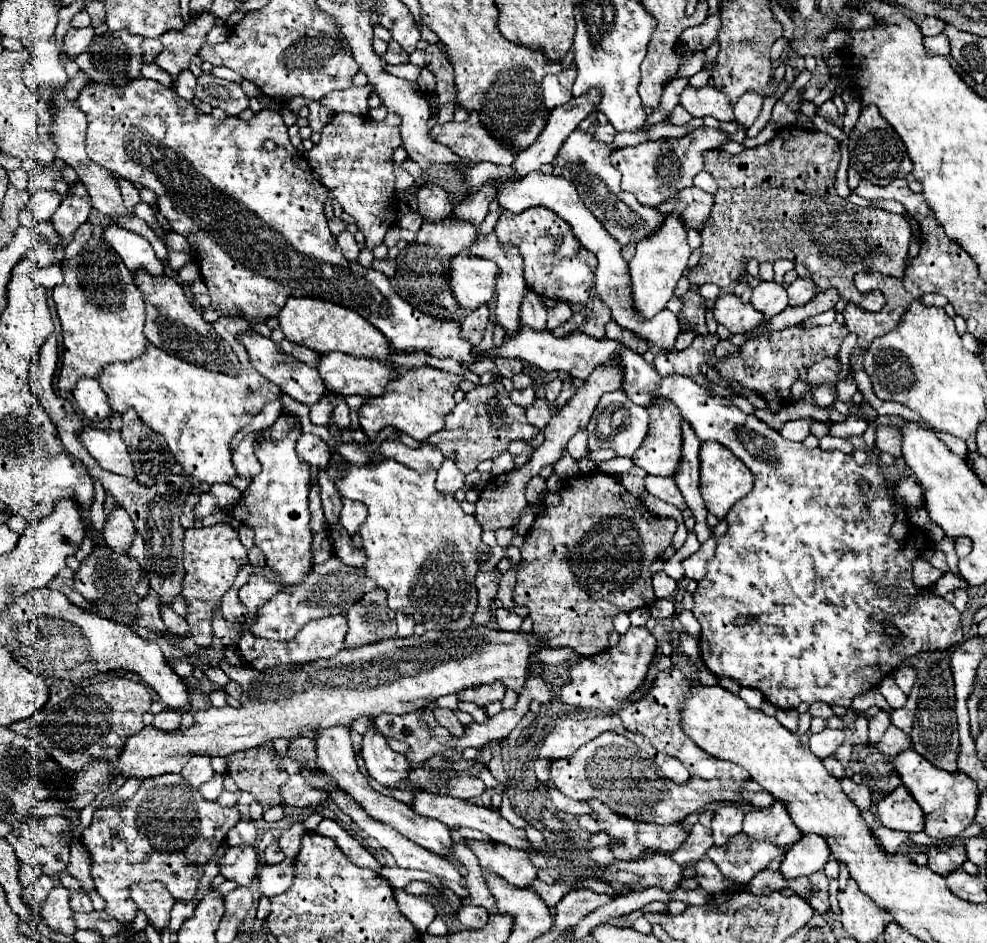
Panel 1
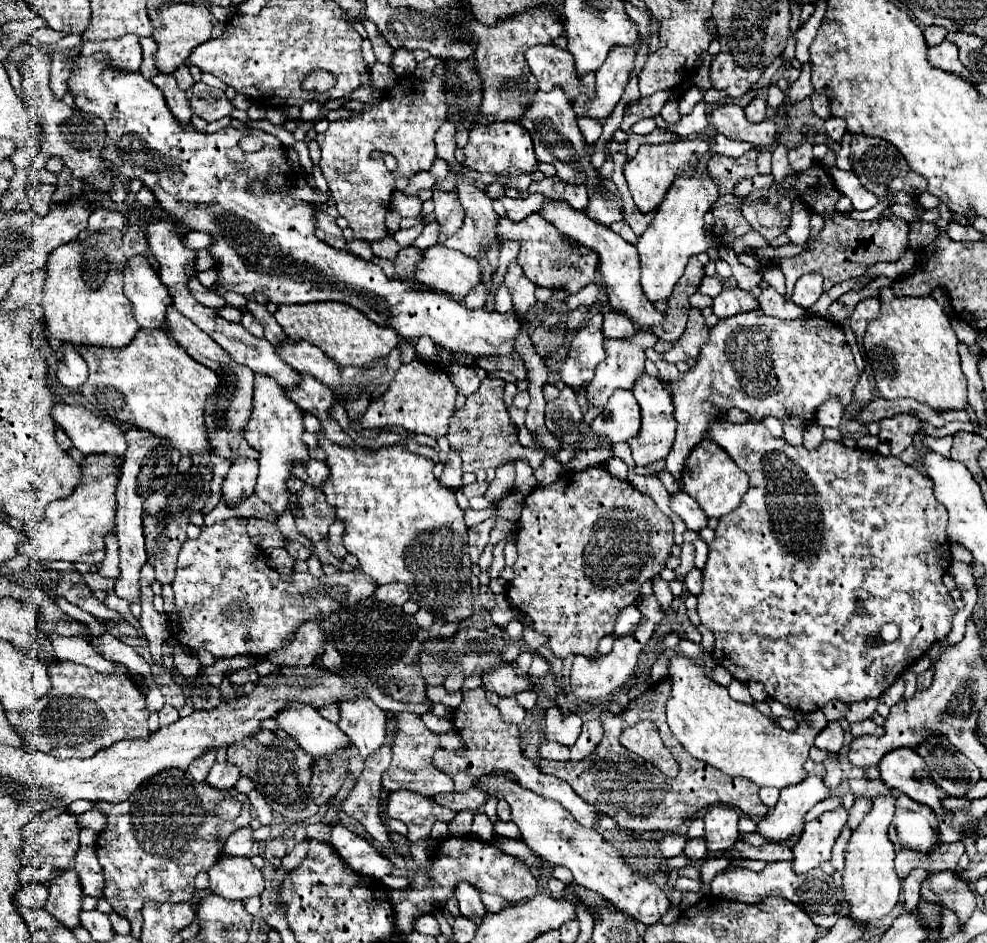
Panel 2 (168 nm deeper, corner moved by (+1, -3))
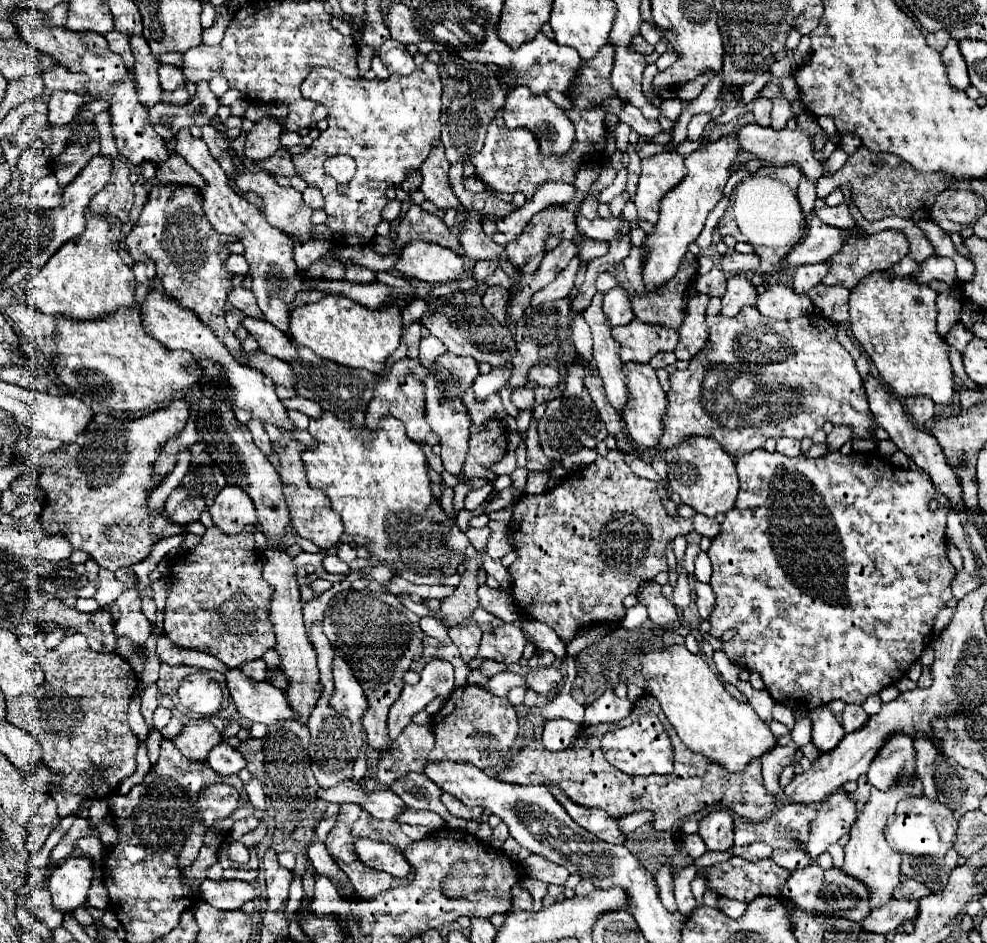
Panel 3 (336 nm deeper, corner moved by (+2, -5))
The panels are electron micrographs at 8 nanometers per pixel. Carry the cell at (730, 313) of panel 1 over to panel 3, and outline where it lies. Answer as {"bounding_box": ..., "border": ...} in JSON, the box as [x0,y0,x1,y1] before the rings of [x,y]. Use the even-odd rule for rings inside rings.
{"bounding_box":[722,273,758,317],"border":[[[736,273],[728,277],[728,289],[722,297],[722,315],[736,317],[742,305],[756,305],[758,291],[746,273]]]}

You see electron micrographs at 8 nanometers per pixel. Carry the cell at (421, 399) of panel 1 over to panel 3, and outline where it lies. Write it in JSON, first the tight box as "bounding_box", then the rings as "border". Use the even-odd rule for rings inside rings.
{"bounding_box":[366,359,438,445],"border":[[[400,359],[392,365],[390,373],[382,379],[376,379],[374,383],[374,399],[370,403],[370,407],[366,410],[366,425],[369,429],[377,429],[380,421],[384,419],[384,415],[396,417],[404,423],[406,427],[406,437],[414,443],[426,443],[426,445],[438,445],[436,435],[432,433],[432,429],[428,429],[428,423],[424,421],[424,377],[426,377],[426,367],[420,365],[418,359]]]}

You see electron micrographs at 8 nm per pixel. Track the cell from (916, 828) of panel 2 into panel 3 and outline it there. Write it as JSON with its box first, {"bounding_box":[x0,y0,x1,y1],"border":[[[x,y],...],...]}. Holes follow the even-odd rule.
{"bounding_box":[884,797,958,857],"border":[[[918,797],[918,799],[900,801],[896,813],[892,815],[892,821],[888,821],[888,829],[884,829],[884,835],[890,847],[900,853],[944,857],[946,851],[956,841],[956,827],[958,827],[958,821],[946,805],[938,801],[930,801],[926,797]]]}

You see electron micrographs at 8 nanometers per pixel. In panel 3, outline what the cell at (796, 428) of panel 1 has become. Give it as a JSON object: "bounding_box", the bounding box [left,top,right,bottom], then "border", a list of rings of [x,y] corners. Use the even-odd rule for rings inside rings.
{"bounding_box":[776,437,802,457],"border":[[[782,437],[778,439],[778,445],[776,445],[776,451],[786,455],[786,457],[798,457],[802,451],[800,451],[800,441],[796,439],[790,439],[790,437]]]}

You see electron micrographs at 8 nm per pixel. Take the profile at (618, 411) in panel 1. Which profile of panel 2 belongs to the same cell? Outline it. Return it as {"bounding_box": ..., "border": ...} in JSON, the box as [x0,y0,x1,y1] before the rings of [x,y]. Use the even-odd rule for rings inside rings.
{"bounding_box":[591,389,641,445],"border":[[[615,389],[603,407],[603,413],[591,423],[591,431],[609,445],[637,437],[641,431],[641,411],[633,393]]]}

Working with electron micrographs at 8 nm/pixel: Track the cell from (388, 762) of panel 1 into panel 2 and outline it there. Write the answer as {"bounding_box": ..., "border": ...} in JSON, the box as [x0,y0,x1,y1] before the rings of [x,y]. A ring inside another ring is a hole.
{"bounding_box":[339,699,385,759],"border":[[[357,699],[355,703],[341,703],[339,727],[349,735],[363,759],[379,753],[385,743],[385,711],[371,699]]]}

